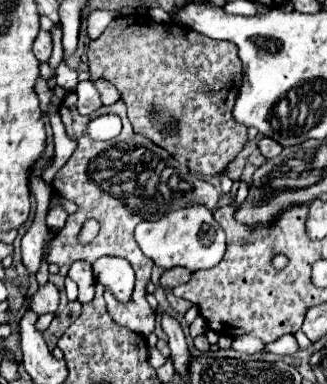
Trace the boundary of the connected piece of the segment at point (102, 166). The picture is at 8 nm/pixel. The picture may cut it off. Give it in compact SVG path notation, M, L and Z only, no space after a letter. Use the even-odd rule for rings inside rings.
M71 92L61 102L59 114L67 128L67 134L71 138L75 138L79 142L79 146L77 146L75 154L67 160L67 164L57 172L57 176L53 180L53 188L59 196L75 202L79 208L73 216L67 218L67 224L57 232L57 236L53 236L49 252L47 252L47 262L63 266L63 264L71 264L75 260L85 260L85 262L93 264L101 256L125 258L133 266L135 282L137 282L135 290L131 294L131 302L119 302L111 294L111 290L105 292L105 302L107 302L111 318L117 324L123 324L131 330L137 330L143 336L149 336L155 326L155 316L145 298L145 286L151 280L153 262L147 260L145 254L141 252L139 244L133 238L133 230L143 220L159 220L163 214L179 210L179 208L203 204L213 210L219 200L217 188L201 178L195 178L167 150L159 148L149 138L133 132L121 100L113 106L101 106L91 116L81 116L77 112L77 94ZM103 114L117 114L123 120L123 130L113 140L95 142L93 138L87 136L87 122L91 122L93 118L103 116ZM91 218L99 222L99 226L101 226L99 234L95 236L93 242L81 244L79 232L81 232L85 220L91 220Z

